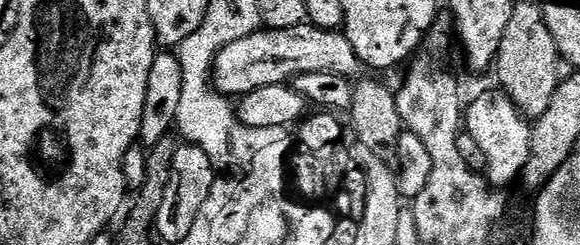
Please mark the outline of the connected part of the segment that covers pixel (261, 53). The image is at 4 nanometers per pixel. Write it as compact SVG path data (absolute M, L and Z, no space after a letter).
M310 23L288 29L261 27L253 35L245 35L245 39L229 43L229 47L215 56L213 88L228 99L238 99L249 91L257 91L257 87L285 85L313 71L327 71L355 79L360 76L359 69L360 59L353 51L346 32L318 29Z

